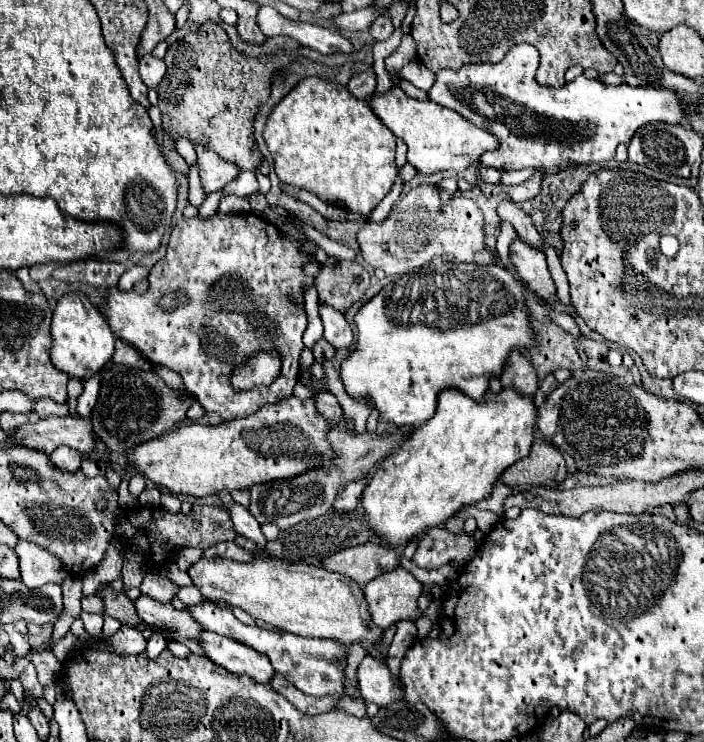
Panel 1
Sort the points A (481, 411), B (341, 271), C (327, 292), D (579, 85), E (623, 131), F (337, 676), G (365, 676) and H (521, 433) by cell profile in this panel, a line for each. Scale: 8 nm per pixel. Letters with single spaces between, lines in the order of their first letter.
A H
B C
D E
F
G

